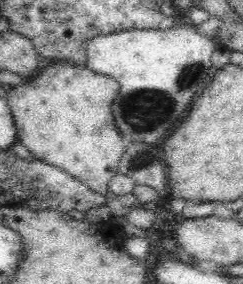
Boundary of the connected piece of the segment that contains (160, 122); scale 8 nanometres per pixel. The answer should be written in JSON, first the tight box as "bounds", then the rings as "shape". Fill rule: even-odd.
{"bounds":[86,25,217,145],"shape":[[[176,25],[168,30],[127,30],[98,35],[89,40],[86,66],[89,70],[117,80],[119,93],[113,101],[112,114],[116,129],[132,143],[155,145],[165,137],[191,105],[195,93],[212,75],[211,53],[217,48],[215,38],[200,34],[194,25]]]}

